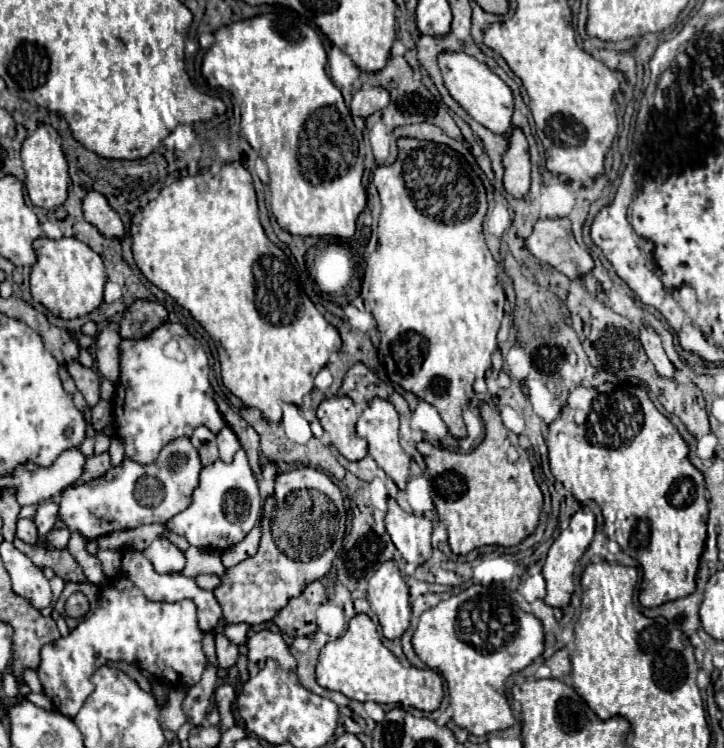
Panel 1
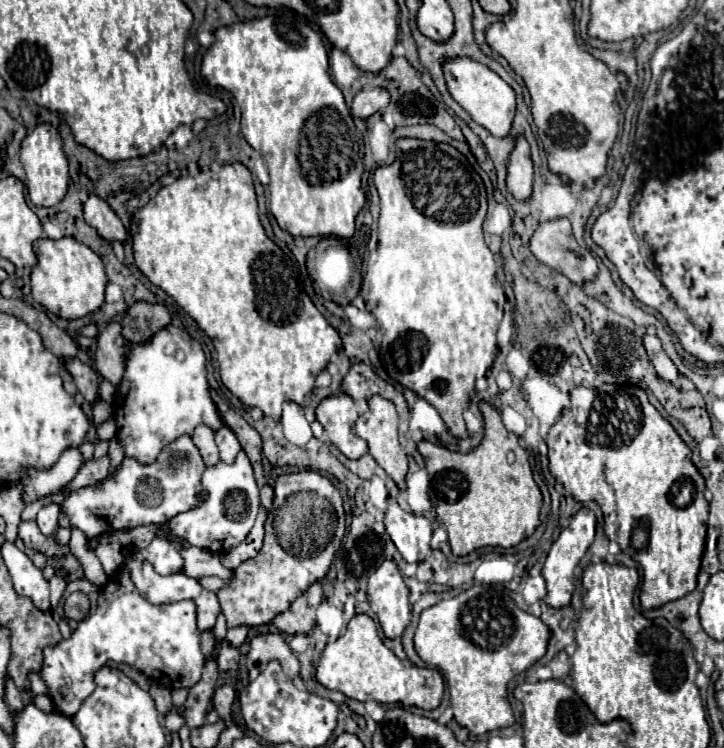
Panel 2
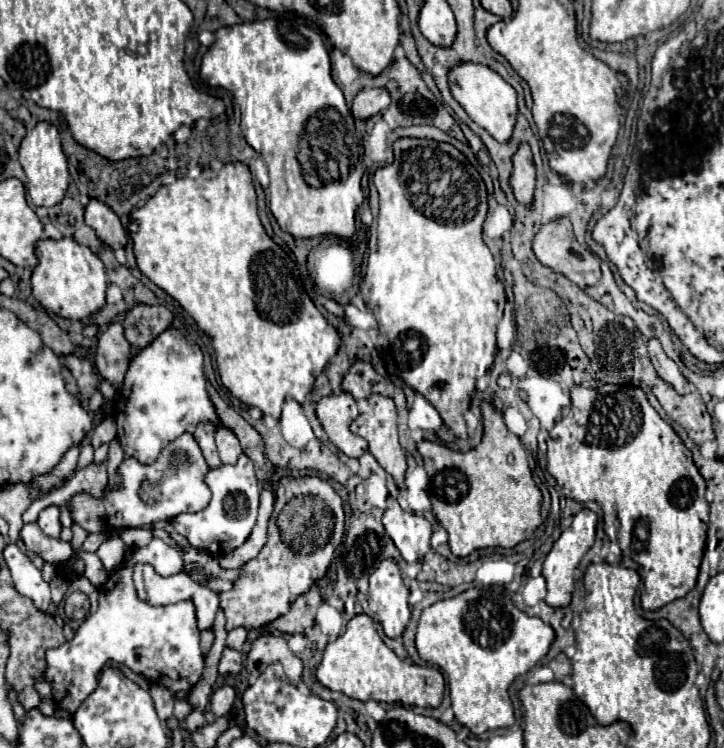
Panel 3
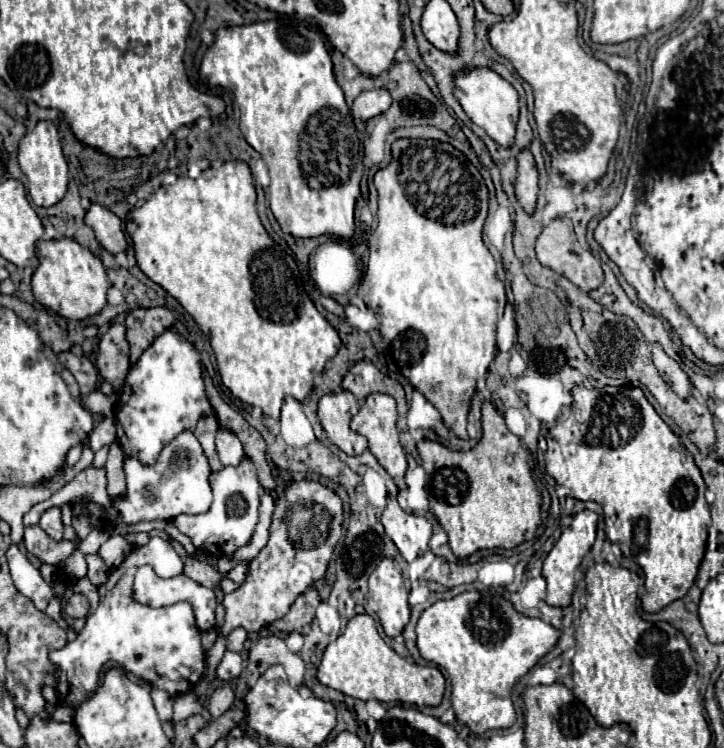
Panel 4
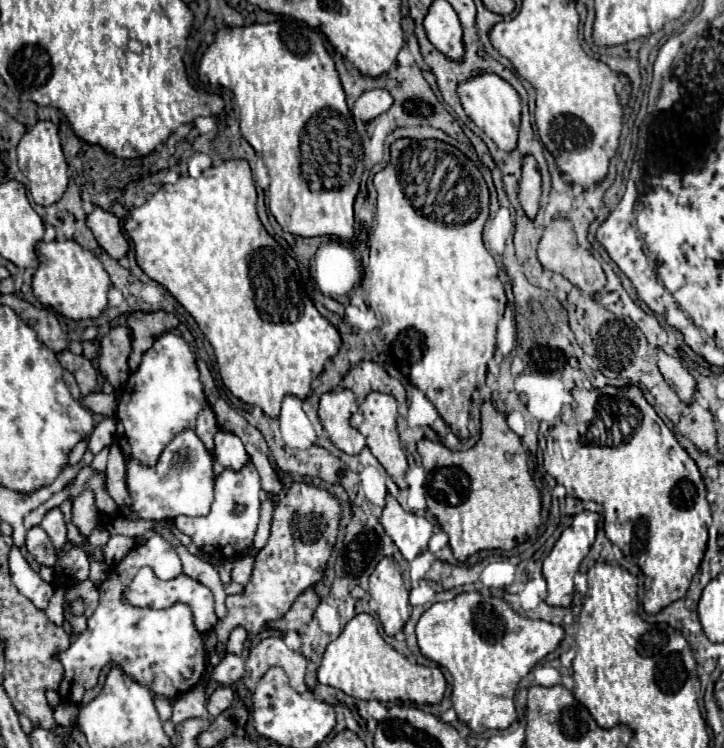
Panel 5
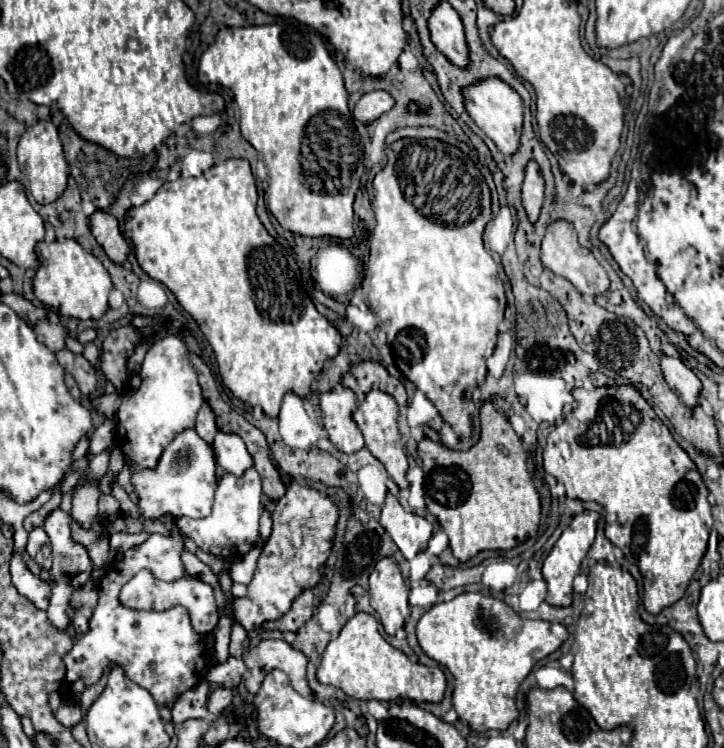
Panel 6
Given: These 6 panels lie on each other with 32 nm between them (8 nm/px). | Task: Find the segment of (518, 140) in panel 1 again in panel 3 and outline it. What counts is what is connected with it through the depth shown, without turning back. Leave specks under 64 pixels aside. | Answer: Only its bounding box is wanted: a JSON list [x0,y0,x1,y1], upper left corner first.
[510,144,536,208]

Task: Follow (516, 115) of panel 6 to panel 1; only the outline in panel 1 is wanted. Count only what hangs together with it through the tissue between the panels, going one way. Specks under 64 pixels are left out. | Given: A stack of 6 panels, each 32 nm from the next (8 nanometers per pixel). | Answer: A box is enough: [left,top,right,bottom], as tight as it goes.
[438,52,514,136]

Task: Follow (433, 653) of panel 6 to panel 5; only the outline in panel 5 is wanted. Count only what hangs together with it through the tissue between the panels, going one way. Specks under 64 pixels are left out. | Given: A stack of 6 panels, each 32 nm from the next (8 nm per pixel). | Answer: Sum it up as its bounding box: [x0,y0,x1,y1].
[416,592,564,732]

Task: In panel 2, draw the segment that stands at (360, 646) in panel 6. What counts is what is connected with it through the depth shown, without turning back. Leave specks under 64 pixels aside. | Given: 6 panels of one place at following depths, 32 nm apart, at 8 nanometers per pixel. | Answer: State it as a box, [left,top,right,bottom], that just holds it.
[316,614,444,710]

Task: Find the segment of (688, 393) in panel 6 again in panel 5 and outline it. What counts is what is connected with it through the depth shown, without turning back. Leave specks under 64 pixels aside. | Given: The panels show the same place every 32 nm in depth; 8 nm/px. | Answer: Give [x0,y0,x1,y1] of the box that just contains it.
[656,352,698,404]

